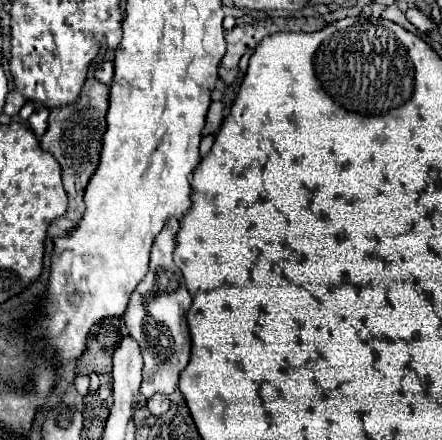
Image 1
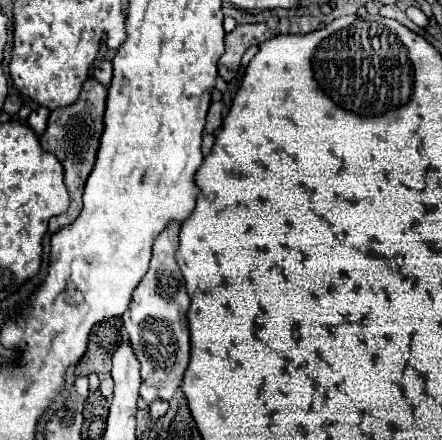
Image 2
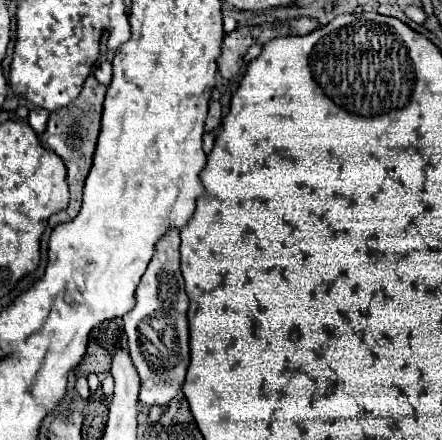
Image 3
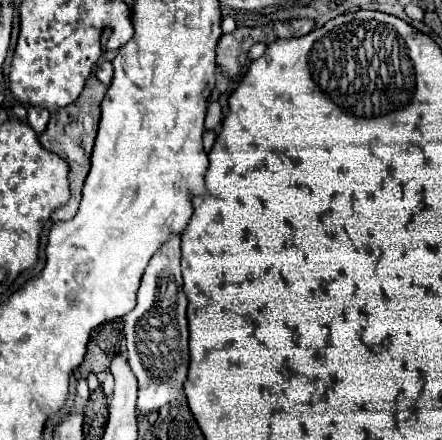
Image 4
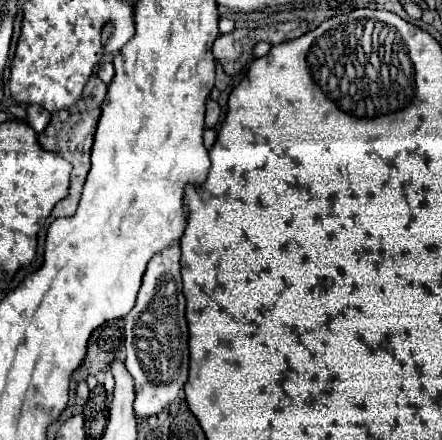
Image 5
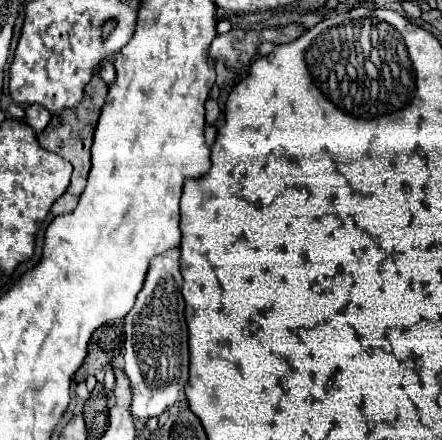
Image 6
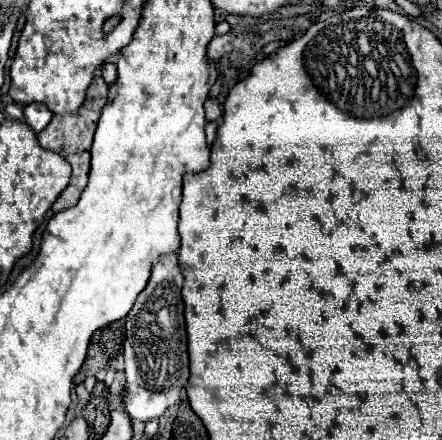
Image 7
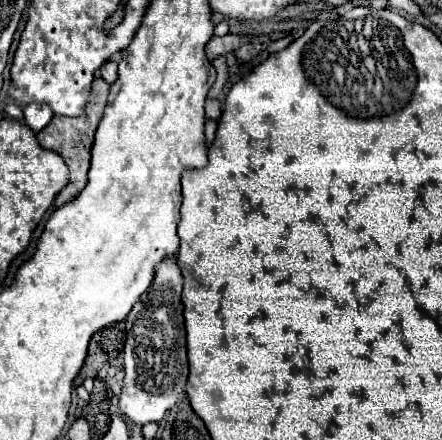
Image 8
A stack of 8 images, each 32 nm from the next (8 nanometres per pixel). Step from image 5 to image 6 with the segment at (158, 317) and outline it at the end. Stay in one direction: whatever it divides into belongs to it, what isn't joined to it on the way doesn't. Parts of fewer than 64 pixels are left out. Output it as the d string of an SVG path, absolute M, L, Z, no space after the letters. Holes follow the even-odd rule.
M174 248L152 260L144 288L140 290L134 308L124 318L124 372L132 388L130 412L134 418L146 420L152 416L160 416L178 400L188 382L188 332L184 322L184 298L180 290L180 250Z

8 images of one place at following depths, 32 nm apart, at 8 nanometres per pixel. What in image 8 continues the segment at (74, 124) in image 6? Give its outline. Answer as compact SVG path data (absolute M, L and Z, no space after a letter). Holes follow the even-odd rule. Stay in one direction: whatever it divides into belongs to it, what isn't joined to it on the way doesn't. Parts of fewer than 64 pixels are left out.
M96 76L94 82L92 82L92 96L90 96L90 102L86 106L86 114L78 116L78 118L66 118L66 116L54 116L54 120L50 120L50 124L40 130L36 136L38 136L38 142L40 146L48 148L48 150L56 150L64 162L68 164L68 170L70 170L70 180L68 184L62 188L62 192L56 196L56 206L62 206L64 202L68 202L72 196L76 196L84 184L86 184L86 172L90 168L90 148L94 144L94 132L102 120L102 112L106 108L106 98L108 98L108 90L110 86L104 82L104 78Z

